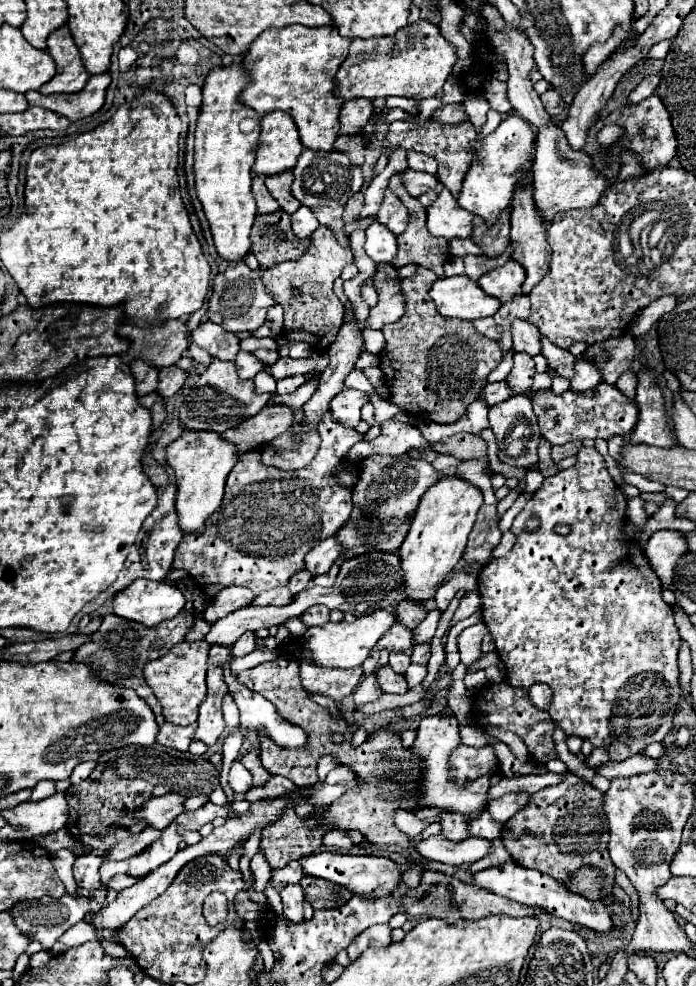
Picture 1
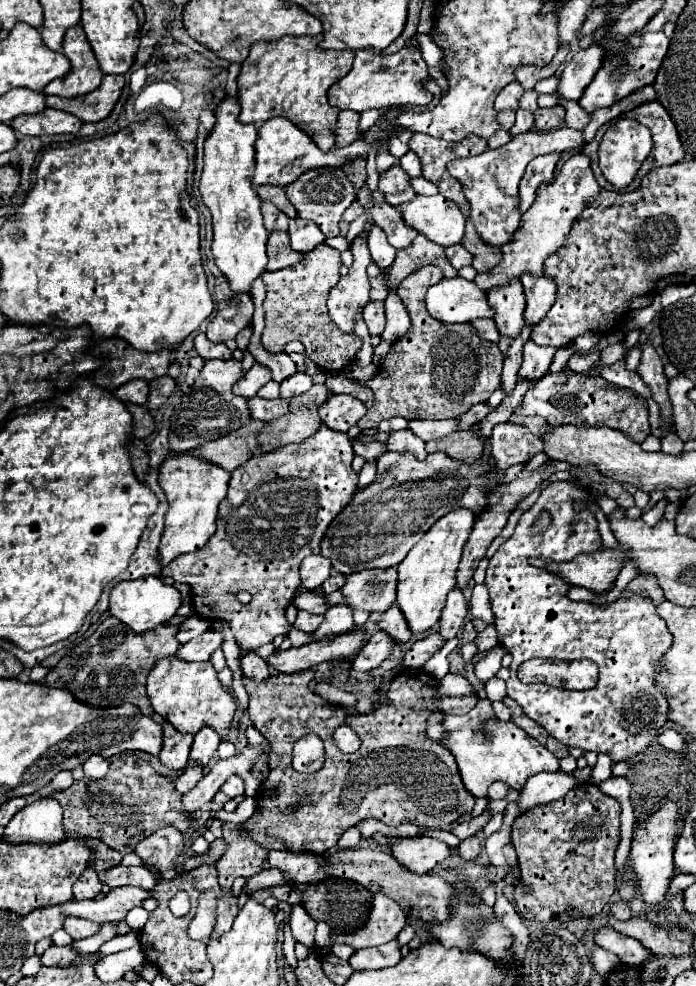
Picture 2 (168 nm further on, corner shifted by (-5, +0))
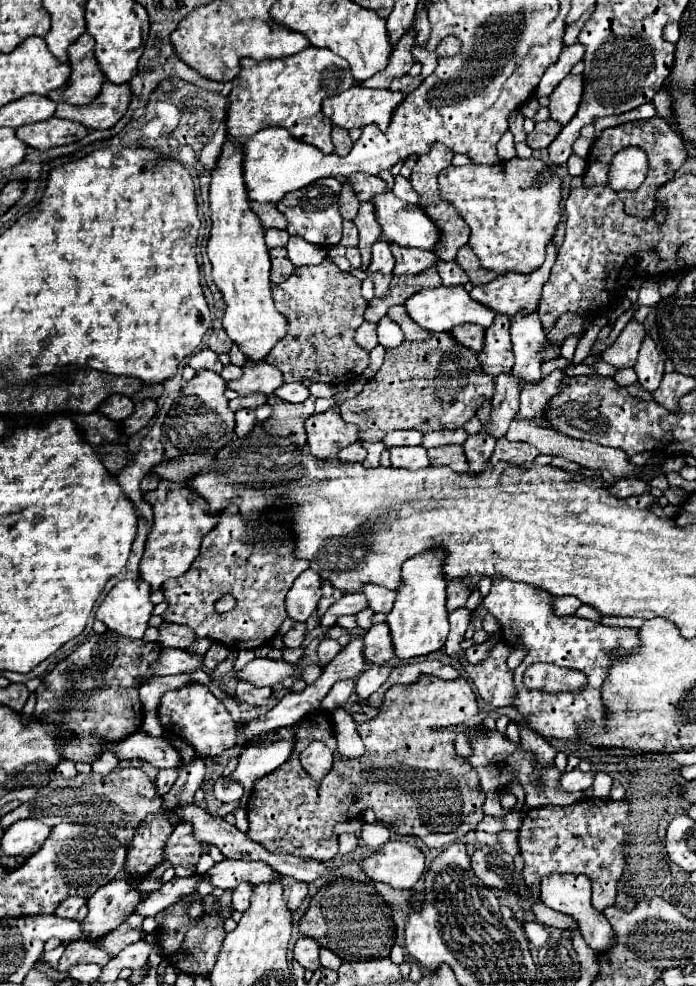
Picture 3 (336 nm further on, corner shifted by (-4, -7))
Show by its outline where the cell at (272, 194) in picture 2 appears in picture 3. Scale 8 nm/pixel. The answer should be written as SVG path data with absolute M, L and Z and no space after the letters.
M251 202L251 210L259 216L259 220L261 220L261 224L263 224L265 228L269 228L269 226L285 228L285 226L287 226L287 218L275 208L275 204L269 204L269 202L265 202L265 204Z

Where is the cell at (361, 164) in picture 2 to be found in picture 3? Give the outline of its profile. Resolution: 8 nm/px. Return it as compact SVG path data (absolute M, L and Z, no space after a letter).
M343 182L343 190L341 190L341 200L339 200L339 204L341 204L341 216L343 216L345 220L353 220L355 214L357 214L357 210L359 210L361 200L357 198L357 194L355 194L351 182Z

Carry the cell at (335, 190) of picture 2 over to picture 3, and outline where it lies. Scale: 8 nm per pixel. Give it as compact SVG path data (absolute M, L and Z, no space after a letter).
M325 178L317 180L311 186L305 186L303 190L295 190L295 194L287 194L283 202L277 202L277 208L287 216L287 232L291 236L301 236L307 242L313 242L317 246L333 246L339 244L341 238L341 212L339 212L339 194L341 194L341 182L337 178Z

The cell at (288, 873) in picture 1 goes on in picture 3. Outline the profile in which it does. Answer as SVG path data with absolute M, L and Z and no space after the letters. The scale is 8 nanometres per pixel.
M239 884L235 890L233 890L233 908L239 910L239 912L245 912L249 908L249 898L253 896L253 884Z

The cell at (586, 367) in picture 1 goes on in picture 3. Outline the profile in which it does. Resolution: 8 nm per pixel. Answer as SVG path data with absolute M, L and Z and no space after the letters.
M631 320L625 330L619 334L619 338L615 340L615 344L611 348L607 348L603 352L603 360L615 368L627 368L627 366L635 366L637 356L639 356L639 348L643 344L645 338L645 330L639 322Z

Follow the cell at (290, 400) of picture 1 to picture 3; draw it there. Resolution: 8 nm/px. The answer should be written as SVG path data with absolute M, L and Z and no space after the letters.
M243 408L243 410L235 412L235 420L237 420L237 424L235 424L235 434L237 434L239 438L245 438L245 436L255 428L255 424L257 424L255 412L253 412L251 408Z

